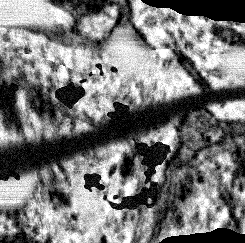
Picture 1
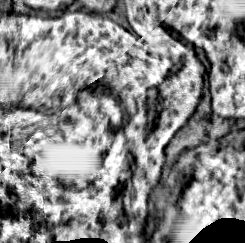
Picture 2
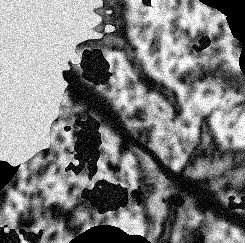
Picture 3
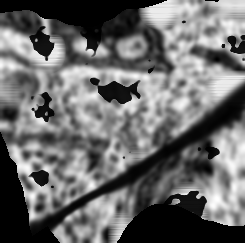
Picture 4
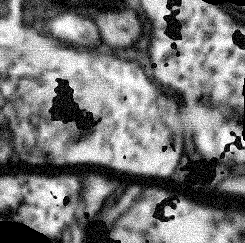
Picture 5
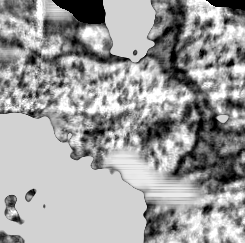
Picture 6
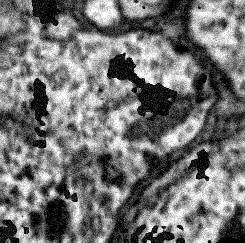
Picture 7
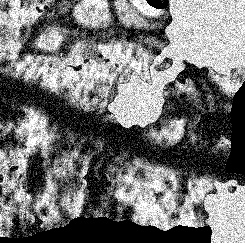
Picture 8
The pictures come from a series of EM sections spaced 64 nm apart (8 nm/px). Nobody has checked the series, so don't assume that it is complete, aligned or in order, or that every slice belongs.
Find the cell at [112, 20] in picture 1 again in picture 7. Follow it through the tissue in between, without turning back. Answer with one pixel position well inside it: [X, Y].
[133, 9]

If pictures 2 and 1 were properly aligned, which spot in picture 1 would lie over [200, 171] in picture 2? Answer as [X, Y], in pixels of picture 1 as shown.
[201, 167]

